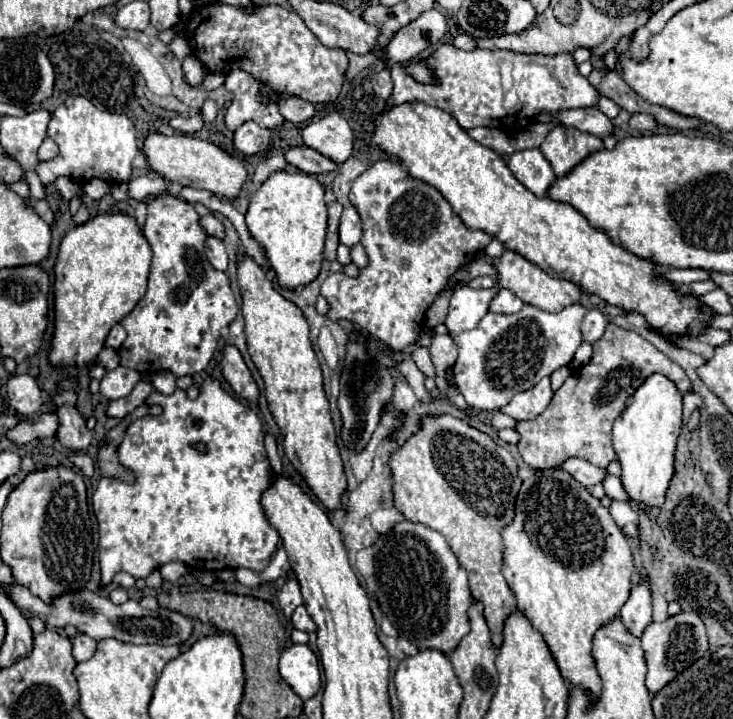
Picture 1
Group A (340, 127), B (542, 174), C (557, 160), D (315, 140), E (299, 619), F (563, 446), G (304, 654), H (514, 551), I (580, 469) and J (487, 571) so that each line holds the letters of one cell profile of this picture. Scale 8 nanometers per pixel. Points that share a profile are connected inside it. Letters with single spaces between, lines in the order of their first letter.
A D
B
C
E
F
G
H
I
J

